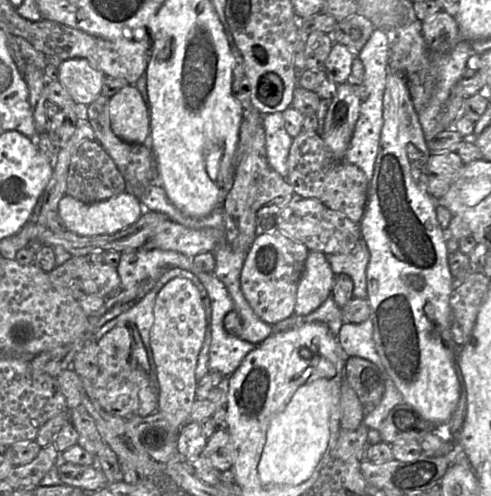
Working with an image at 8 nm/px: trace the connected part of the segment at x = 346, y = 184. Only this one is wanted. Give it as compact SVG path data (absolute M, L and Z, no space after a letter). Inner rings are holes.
M302 130L295 138L288 156L287 182L296 197L314 198L332 210L360 223L368 201L369 181L364 172L345 160L335 160L317 132Z

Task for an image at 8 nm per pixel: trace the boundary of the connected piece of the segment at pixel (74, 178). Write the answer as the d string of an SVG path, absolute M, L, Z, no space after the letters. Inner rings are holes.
M96 140L81 142L75 149L69 164L66 194L83 202L107 200L125 192L126 184L114 161Z

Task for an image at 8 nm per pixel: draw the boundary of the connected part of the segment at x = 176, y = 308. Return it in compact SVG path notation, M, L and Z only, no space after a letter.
M176 277L166 283L155 299L150 342L157 373L158 411L162 412L179 432L188 421L196 400L198 381L195 371L205 330L205 309L194 283L185 277Z

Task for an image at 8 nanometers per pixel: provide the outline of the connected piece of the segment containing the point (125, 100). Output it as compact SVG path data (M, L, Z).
M128 85L109 101L109 118L114 134L131 144L150 139L150 113L135 85Z

